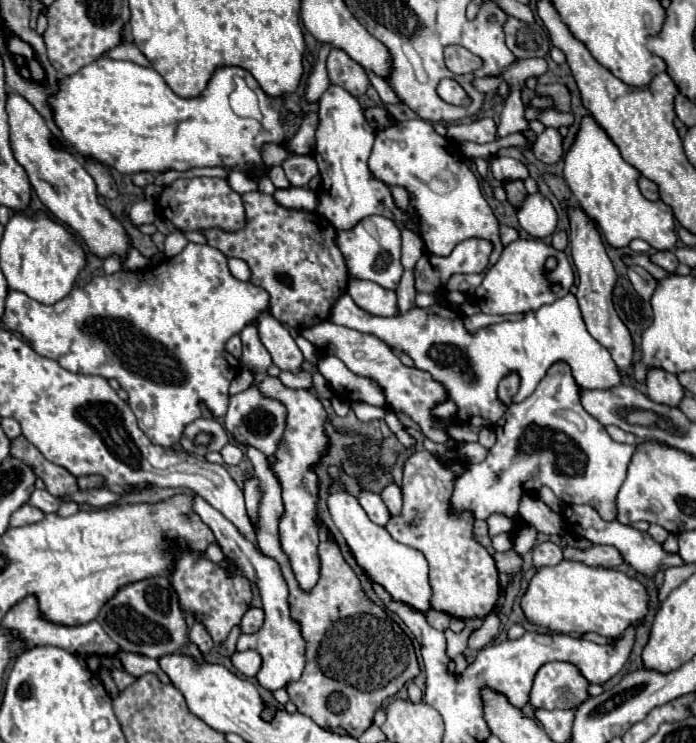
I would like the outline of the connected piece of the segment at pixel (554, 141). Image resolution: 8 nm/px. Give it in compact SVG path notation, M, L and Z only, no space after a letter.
M545 128L533 142L533 154L545 164L555 164L561 158L561 134L555 128Z

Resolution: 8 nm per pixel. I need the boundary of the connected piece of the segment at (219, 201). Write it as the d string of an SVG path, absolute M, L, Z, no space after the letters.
M179 178L167 186L161 194L159 214L173 222L181 230L205 230L205 228L225 228L227 232L241 230L245 226L245 208L241 196L233 192L223 178Z

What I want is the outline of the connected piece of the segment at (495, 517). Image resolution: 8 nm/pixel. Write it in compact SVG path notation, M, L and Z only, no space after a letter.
M491 514L487 518L487 524L489 524L489 536L497 536L513 530L513 522L505 514Z

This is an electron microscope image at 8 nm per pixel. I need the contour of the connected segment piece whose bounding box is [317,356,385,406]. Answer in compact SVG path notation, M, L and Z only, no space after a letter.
M325 356L317 362L317 368L321 368L321 374L325 380L329 380L329 386L337 398L349 402L365 402L371 406L385 406L385 396L379 384L373 378L351 372L339 358Z

